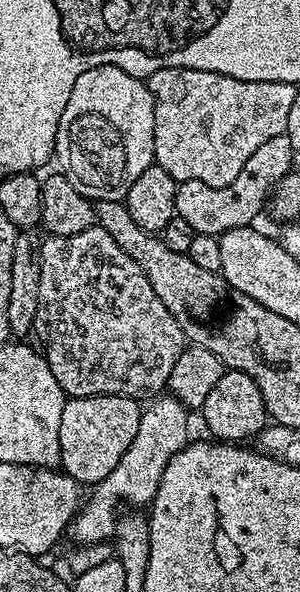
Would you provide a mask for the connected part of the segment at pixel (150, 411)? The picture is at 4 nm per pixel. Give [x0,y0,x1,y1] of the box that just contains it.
[72,395,188,546]

